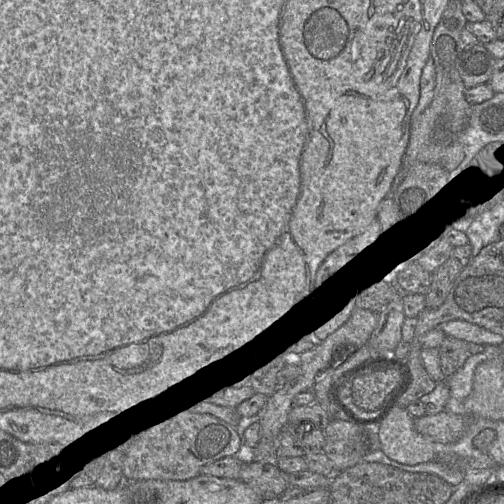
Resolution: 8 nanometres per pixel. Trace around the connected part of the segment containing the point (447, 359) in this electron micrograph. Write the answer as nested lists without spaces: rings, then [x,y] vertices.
[[[446,336],[438,347],[440,366],[445,377],[458,371],[472,355],[483,352],[485,345]]]

